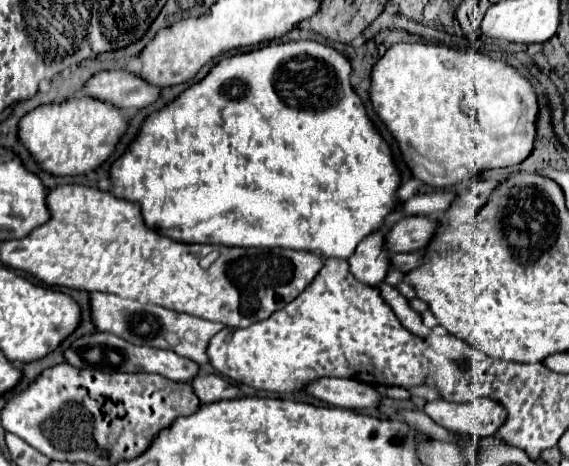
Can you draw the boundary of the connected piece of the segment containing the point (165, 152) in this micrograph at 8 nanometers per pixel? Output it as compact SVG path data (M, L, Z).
M316 41L272 43L262 49L254 49L250 53L222 57L220 63L200 83L186 89L176 101L172 101L162 111L150 115L144 121L144 127L136 137L136 141L110 169L110 177L114 183L112 193L120 199L138 203L142 207L142 215L148 227L180 243L214 243L226 247L262 247L262 249L282 247L282 249L310 251L324 259L328 257L348 259L354 253L356 245L366 235L382 229L386 217L398 211L400 207L398 187L402 179L402 173L394 163L390 145L378 133L374 121L366 113L364 103L350 85L350 73L352 65L344 55Z

